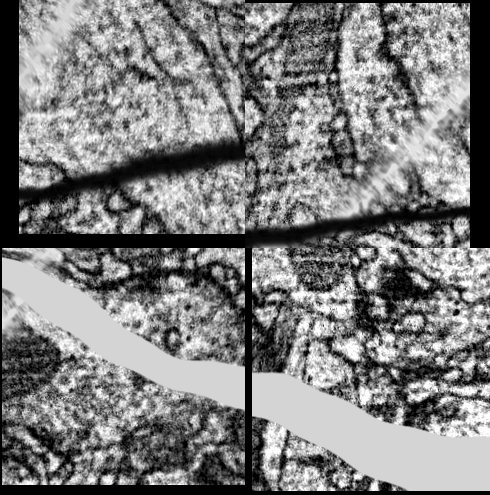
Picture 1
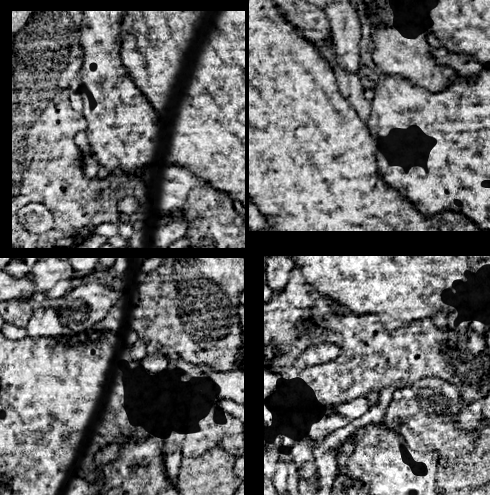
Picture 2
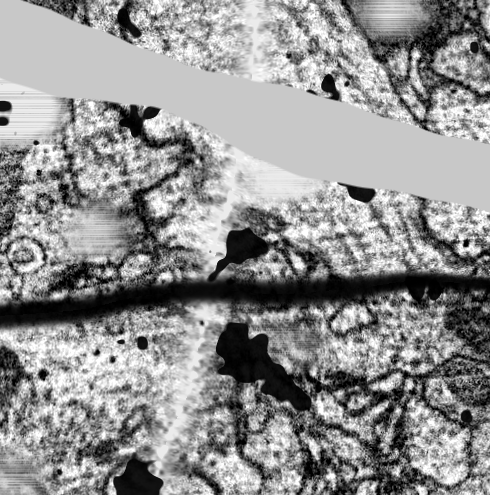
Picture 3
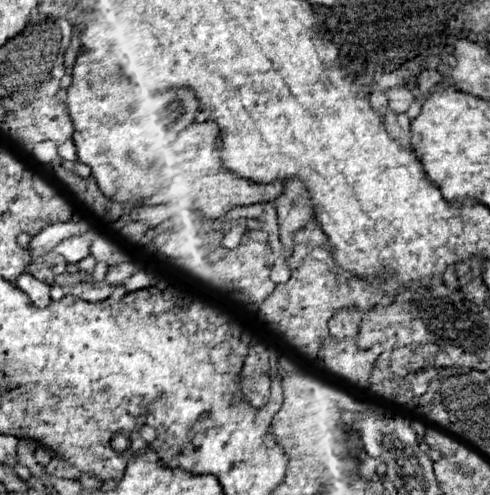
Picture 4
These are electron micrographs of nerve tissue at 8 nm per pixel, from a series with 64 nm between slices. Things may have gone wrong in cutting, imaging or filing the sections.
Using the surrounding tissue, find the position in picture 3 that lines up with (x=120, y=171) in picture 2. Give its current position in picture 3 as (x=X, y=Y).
(x=104, y=200)

